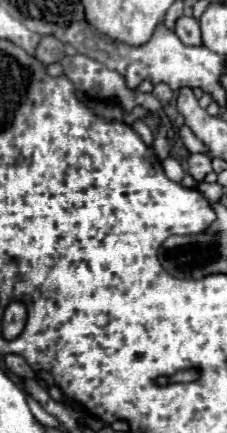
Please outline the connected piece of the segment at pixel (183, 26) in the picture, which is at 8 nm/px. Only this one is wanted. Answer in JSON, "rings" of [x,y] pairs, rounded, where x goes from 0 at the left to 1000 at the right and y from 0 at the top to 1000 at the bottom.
{"rings":[[[793,37],[775,46],[775,60],[767,60],[767,74],[775,83],[828,102],[828,106],[881,106],[890,102],[890,88],[881,88],[881,55],[863,42],[828,42],[828,37]]]}

